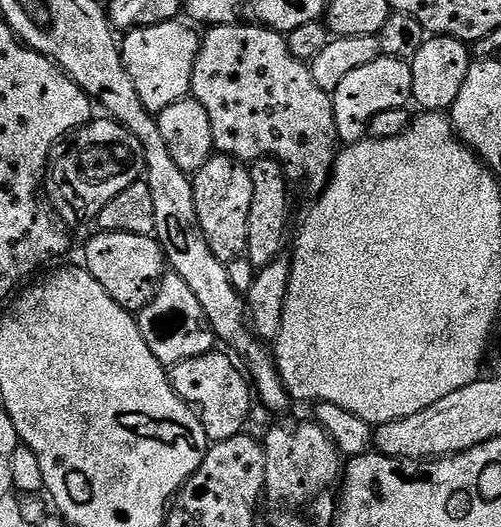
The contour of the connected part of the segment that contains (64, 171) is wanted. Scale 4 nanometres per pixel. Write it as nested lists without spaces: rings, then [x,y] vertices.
[[[108,116],[98,117],[73,131],[68,138],[54,146],[53,153],[49,155],[47,190],[49,186],[52,209],[66,227],[74,228],[80,222],[92,223],[99,212],[103,212],[103,208],[107,208],[107,204],[111,204],[111,200],[123,192],[123,188],[131,188],[131,184],[142,181],[144,173],[145,153],[137,137],[120,122],[114,122]]]

